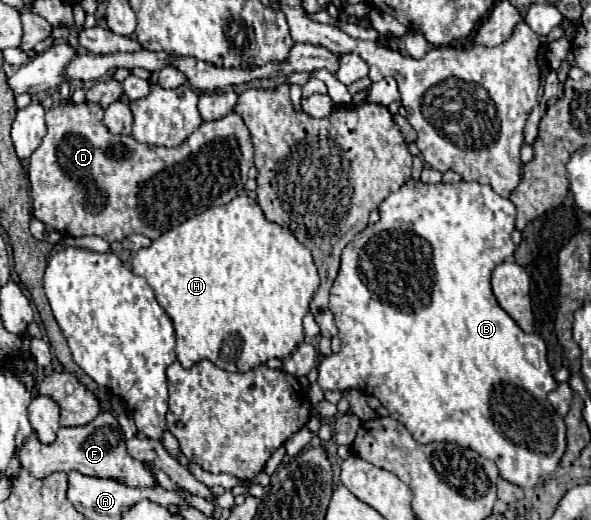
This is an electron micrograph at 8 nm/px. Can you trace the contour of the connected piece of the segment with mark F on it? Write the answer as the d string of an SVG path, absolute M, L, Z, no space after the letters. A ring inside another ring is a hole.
M100 413L94 421L90 421L84 427L60 427L58 437L54 443L44 445L38 435L32 435L22 443L18 449L20 465L30 471L36 479L44 479L46 475L52 475L56 471L80 471L82 475L100 477L100 479L118 479L120 483L126 483L128 487L154 487L158 485L154 473L140 461L132 459L124 445L124 435L118 425L118 421L110 413Z

